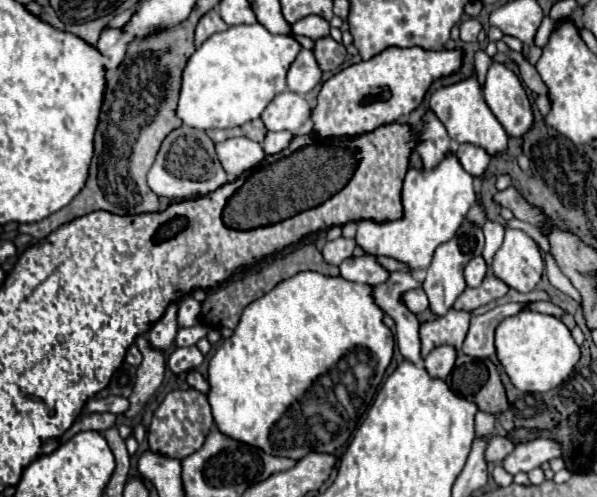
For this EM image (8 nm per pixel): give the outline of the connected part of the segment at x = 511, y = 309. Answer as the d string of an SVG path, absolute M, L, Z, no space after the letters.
M502 304L482 316L472 316L468 336L462 344L462 352L472 358L490 358L496 352L496 348L494 348L496 326L504 318L514 316L520 310L522 310L522 304Z

